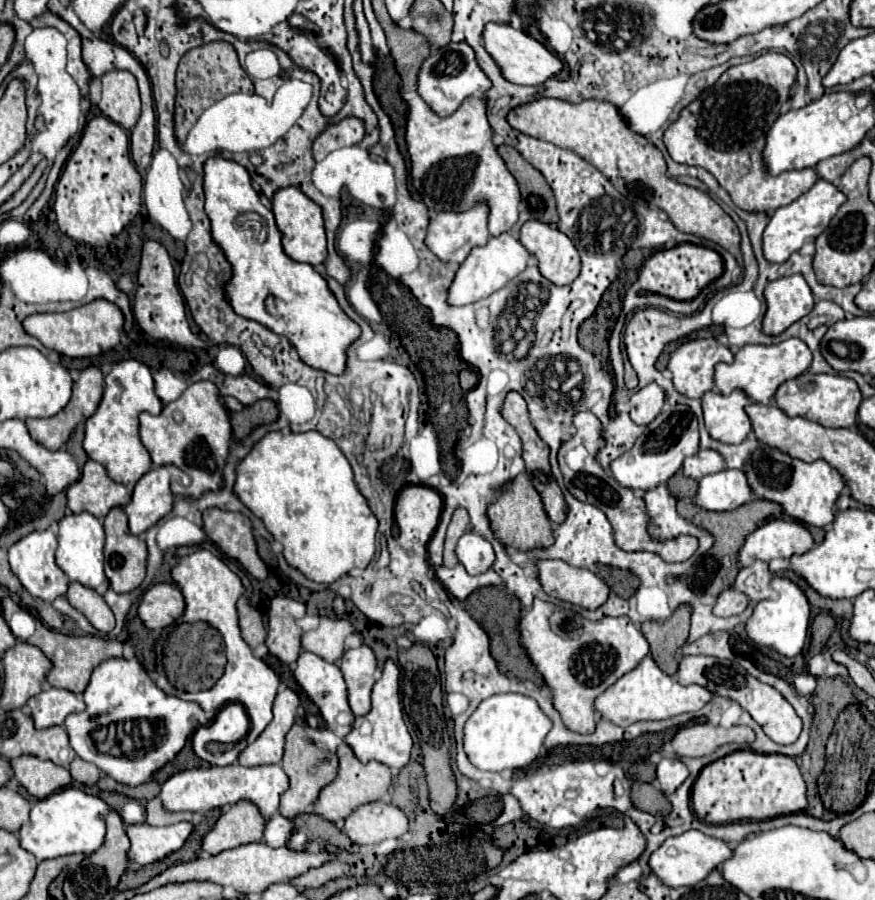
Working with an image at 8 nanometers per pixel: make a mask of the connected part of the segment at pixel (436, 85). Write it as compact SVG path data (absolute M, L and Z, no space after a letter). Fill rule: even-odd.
M449 43L445 49L439 53L429 55L419 71L419 83L417 83L417 93L423 97L423 101L439 115L439 117L449 117L455 113L461 103L467 97L473 95L483 95L491 87L487 75L479 69L475 63L473 49L467 43Z

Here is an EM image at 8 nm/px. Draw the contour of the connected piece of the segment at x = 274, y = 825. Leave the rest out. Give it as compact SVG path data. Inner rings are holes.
M273 815L271 819L267 819L267 825L265 825L265 831L263 831L263 841L277 849L277 847L283 847L287 845L289 841L289 835L293 833L293 823L289 819L285 819L283 815Z

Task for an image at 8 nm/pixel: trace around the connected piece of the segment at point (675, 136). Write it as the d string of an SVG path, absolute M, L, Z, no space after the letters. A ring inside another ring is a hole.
M767 51L759 55L757 59L749 63L741 63L735 67L729 67L713 87L705 89L695 101L691 101L687 107L681 109L679 119L673 121L667 131L663 133L663 143L677 163L685 165L697 165L707 171L711 171L721 187L731 195L733 203L749 213L767 213L771 209L783 207L785 203L791 203L797 199L797 195L803 195L813 187L813 183L819 179L815 169L801 169L801 171L791 171L791 173L781 173L777 177L767 175L763 171L763 145L765 145L765 135L769 127L775 123L779 109L787 103L789 99L789 89L795 83L795 65L787 55Z

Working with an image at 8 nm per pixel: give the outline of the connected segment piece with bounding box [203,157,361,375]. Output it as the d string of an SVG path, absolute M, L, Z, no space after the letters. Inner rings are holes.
M209 157L203 165L203 191L213 243L223 251L233 269L231 279L223 287L231 309L245 319L261 323L277 335L285 335L305 365L341 375L345 371L345 351L361 335L361 329L341 311L337 299L329 295L325 279L309 263L299 263L285 255L281 247L281 231L275 225L273 213L259 201L259 193L253 189L247 169L223 157ZM247 211L253 211L263 219L267 229L267 239L263 243L257 243L249 229L239 229L235 225L235 219ZM267 295L283 299L289 305L289 315L271 317L265 311Z

